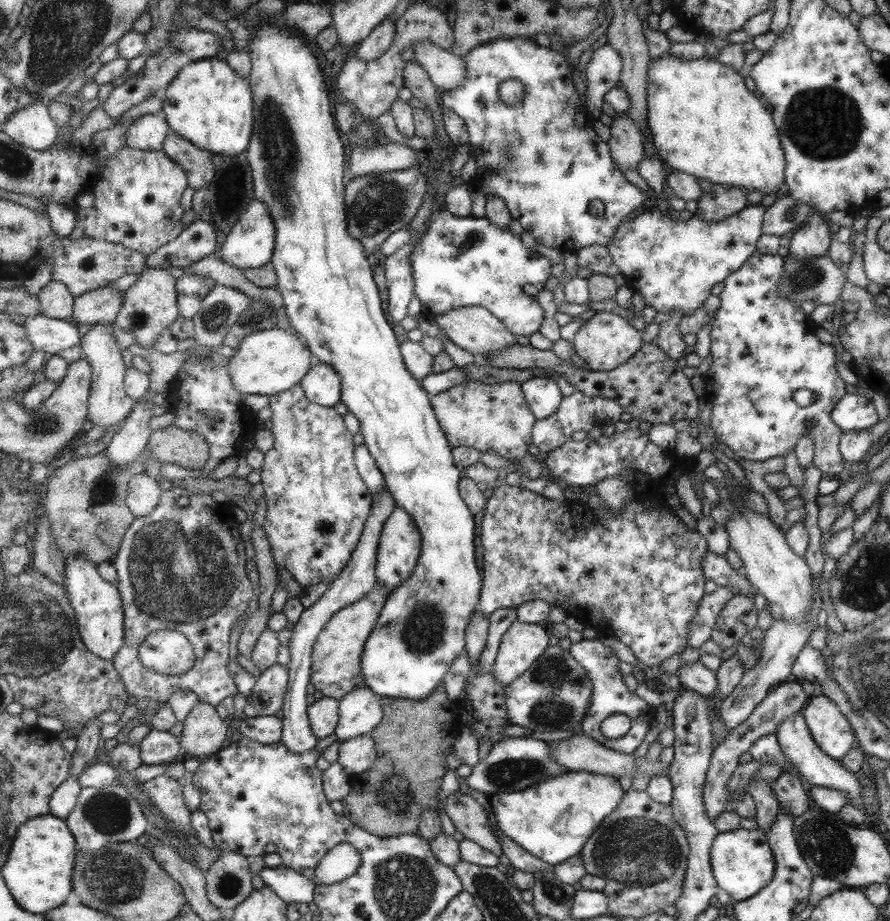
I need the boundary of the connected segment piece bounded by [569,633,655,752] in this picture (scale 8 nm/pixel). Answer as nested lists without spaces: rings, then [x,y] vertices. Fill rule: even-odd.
[[[589,633],[583,639],[571,646],[569,651],[583,665],[583,668],[589,673],[589,677],[594,683],[594,694],[591,695],[591,702],[589,712],[583,720],[579,732],[598,740],[607,748],[614,748],[615,750],[632,752],[639,748],[639,744],[643,742],[643,736],[649,730],[649,724],[653,720],[652,706],[643,706],[639,708],[639,696],[631,692],[625,684],[625,676],[619,670],[619,657],[615,651],[607,646],[604,639],[596,634]],[[617,713],[630,714],[632,717],[632,729],[623,738],[608,739],[602,731],[602,724],[606,718],[613,716]]]

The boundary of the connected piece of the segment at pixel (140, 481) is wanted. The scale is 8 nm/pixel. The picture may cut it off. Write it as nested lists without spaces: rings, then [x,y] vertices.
[[[145,472],[131,480],[129,492],[126,504],[130,507],[133,515],[138,518],[154,513],[164,490],[161,490],[157,481],[149,478]]]

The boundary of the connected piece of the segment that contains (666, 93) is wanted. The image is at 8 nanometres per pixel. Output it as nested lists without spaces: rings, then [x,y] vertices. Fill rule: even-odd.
[[[665,54],[650,60],[646,80],[646,124],[656,155],[672,170],[704,178],[713,184],[741,188],[746,193],[758,191],[762,196],[775,195],[773,190],[783,182],[785,155],[769,112],[743,86],[743,78],[735,70],[709,57],[681,61]]]

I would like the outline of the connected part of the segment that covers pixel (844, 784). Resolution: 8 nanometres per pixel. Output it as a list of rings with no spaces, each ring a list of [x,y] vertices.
[[[801,710],[787,715],[781,723],[778,724],[776,731],[779,748],[781,752],[789,759],[789,762],[799,772],[806,786],[817,785],[823,788],[830,788],[844,792],[853,806],[862,810],[862,800],[860,799],[860,786],[855,773],[849,772],[841,761],[829,757],[814,742],[810,731],[807,728],[805,717]]]

